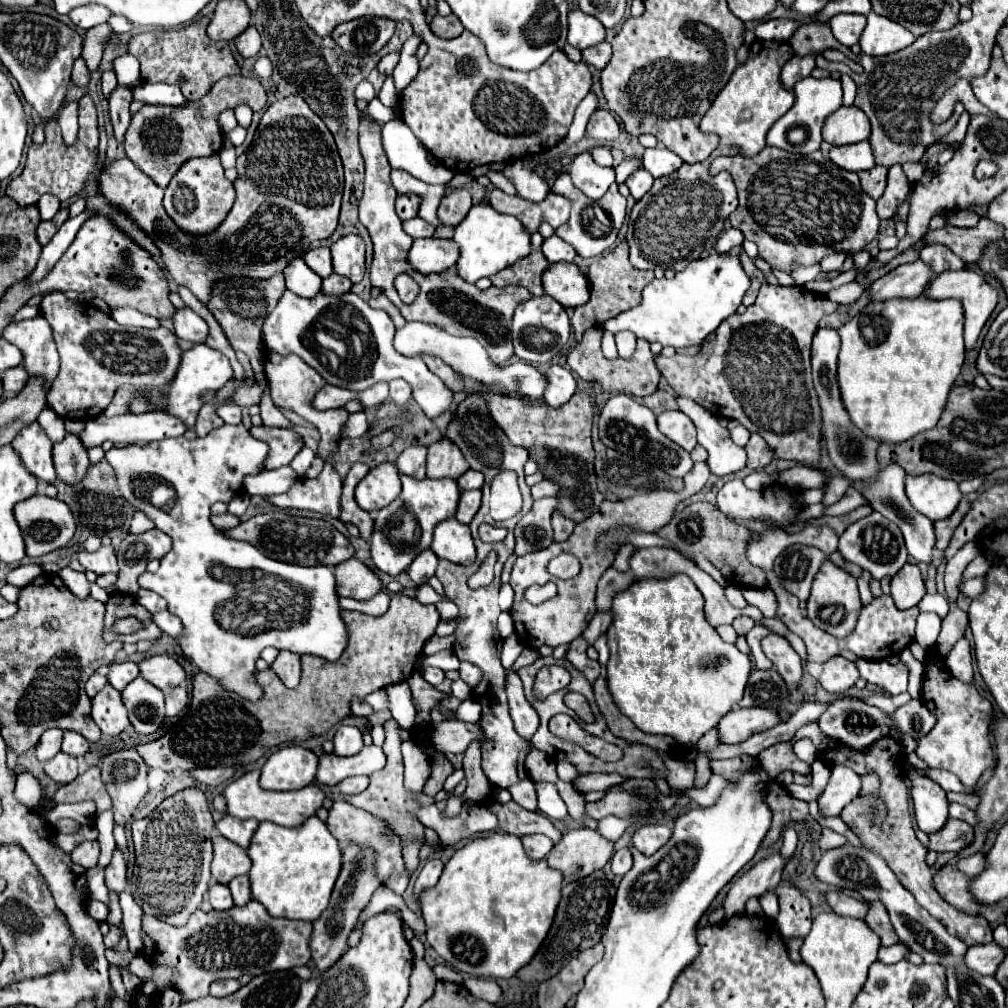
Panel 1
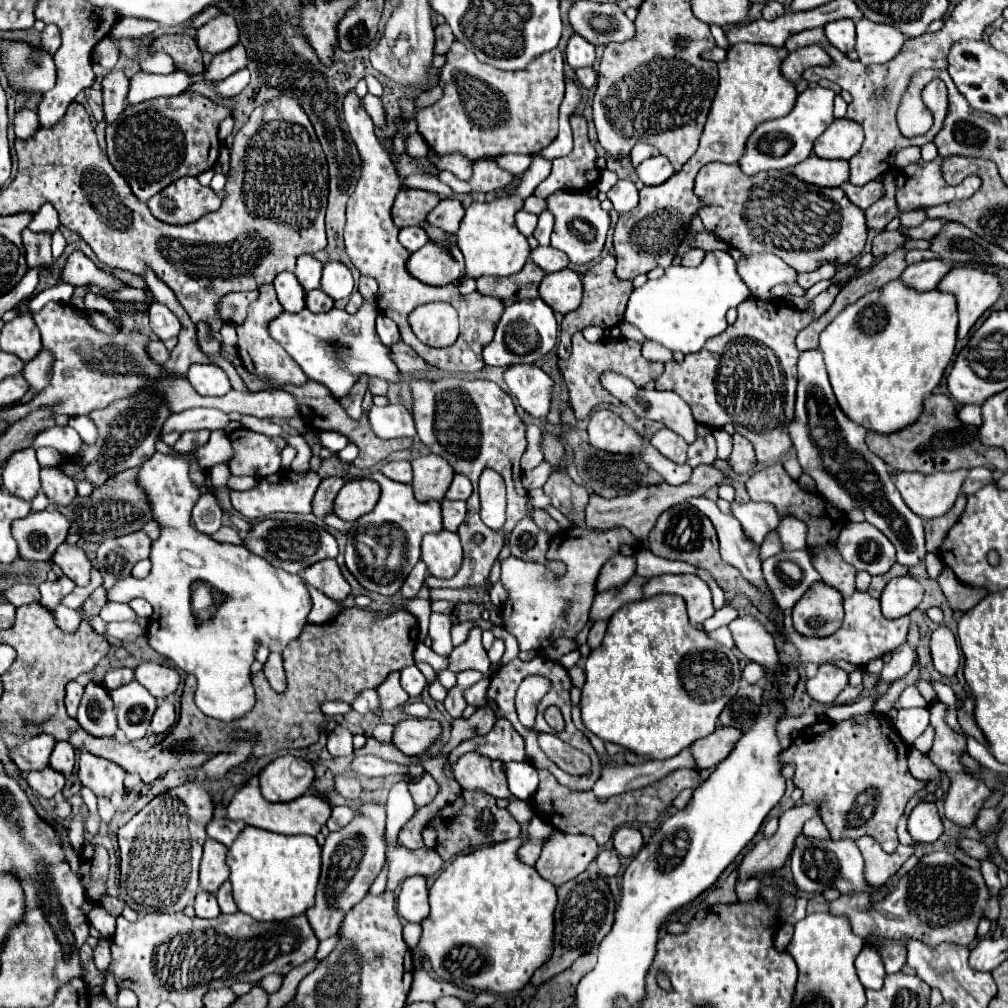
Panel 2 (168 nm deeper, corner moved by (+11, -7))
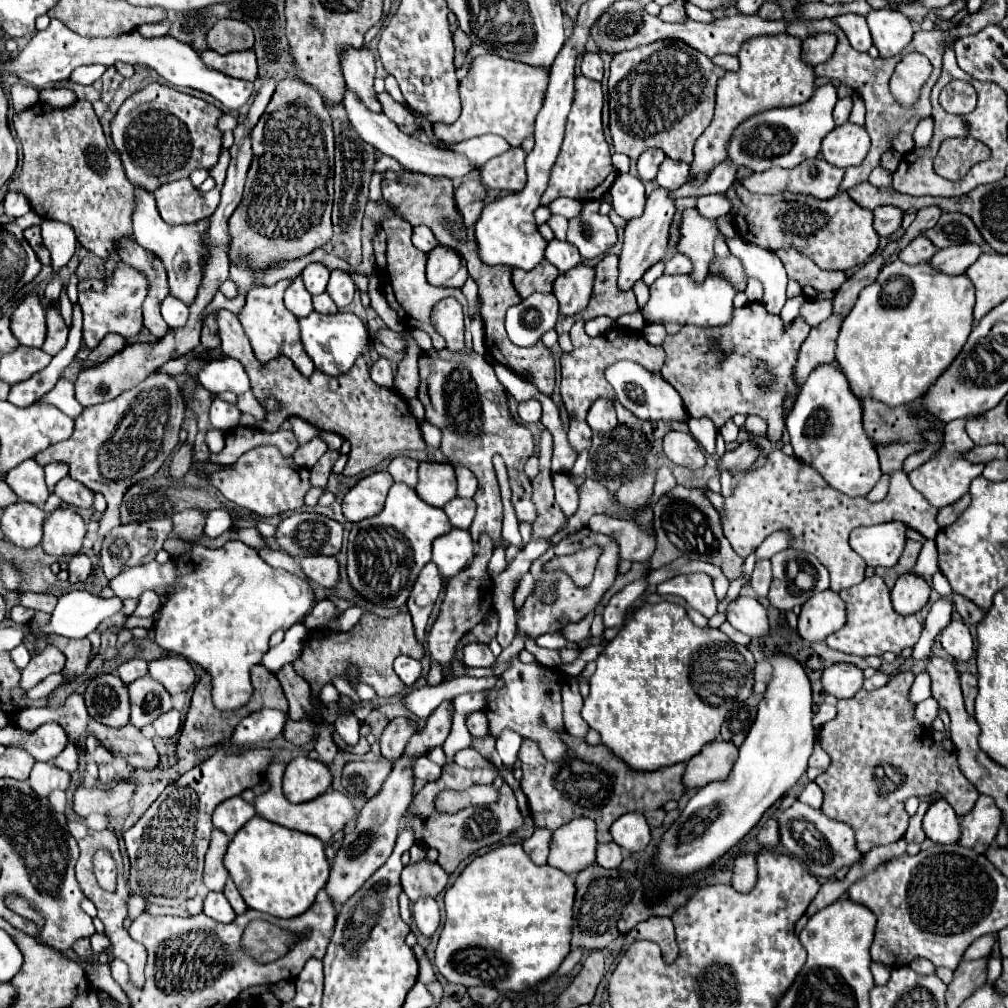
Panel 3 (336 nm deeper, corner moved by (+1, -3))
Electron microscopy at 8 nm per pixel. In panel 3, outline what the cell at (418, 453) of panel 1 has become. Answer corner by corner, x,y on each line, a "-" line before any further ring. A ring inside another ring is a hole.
395,457
391,463
389,463
389,473
393,475
395,481
401,481
401,483
407,483
409,487
415,487
417,485
417,461
411,459
411,457

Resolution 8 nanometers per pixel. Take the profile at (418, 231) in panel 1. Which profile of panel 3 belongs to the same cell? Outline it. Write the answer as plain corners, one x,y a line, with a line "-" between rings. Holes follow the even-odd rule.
419,225
419,227
413,227
413,245
415,245
419,251
429,253
429,251
437,245
437,241
435,241
431,229
427,229
425,225

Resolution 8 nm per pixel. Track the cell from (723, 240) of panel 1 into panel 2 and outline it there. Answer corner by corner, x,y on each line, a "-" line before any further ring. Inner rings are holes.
691,249
691,251
687,251
687,253
681,257
681,265
683,265
683,267
697,267
697,265
703,261
703,257
705,257
705,253
701,253
699,249

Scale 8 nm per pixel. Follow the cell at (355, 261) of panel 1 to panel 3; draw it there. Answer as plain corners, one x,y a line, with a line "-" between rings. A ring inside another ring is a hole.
341,269
331,271
331,279
327,283
327,293
337,303
339,309
347,307
351,303
351,299
353,299
353,293
355,293
355,283
353,283
351,275
341,271

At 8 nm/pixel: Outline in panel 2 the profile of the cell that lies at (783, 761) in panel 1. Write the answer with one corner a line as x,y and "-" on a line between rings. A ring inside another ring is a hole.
871,713
863,723
853,719
817,721
799,731
791,747
783,753
783,761
797,765
793,777
795,787
803,789
805,803
815,803
819,807
819,815
833,839
859,839
869,835
883,851
893,851
899,845
895,827
907,801
927,787
927,781
919,781
909,773
907,755
909,745
899,737
891,721
881,713
-
861,793
871,793
867,803
867,807
871,807
869,817
863,817
863,807
857,803

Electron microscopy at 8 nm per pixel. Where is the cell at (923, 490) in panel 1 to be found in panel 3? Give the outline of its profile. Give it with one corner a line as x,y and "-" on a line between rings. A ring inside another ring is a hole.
981,415
949,421
949,423
945,425
945,437
947,437
947,439
945,439
943,449
941,449
937,455
933,455
927,463
923,463
921,467
917,467
915,471
909,473
911,485
913,485
919,493
923,493
925,499
927,499
933,507
937,507
937,509
941,509
941,507
945,507
945,505
953,505
953,503
959,501
965,493
969,493
971,481
973,481
975,477
979,477
981,471
983,471
983,467
985,467
985,463
969,463
969,461
965,461
965,459
961,457
961,453
963,453
965,449
973,447
973,441
969,439
969,435
967,435
967,431
965,431
965,425
967,425
969,419
977,419
977,417
981,417

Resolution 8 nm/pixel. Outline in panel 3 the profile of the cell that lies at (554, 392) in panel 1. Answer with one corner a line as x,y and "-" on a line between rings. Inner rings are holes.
529,399
529,401
519,403
519,417
525,423
541,421
541,405
539,405
539,401
537,399

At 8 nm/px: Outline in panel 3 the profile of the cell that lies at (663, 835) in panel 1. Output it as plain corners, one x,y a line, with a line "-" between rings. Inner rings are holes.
627,813
611,825
611,835
619,847
631,853
643,851
649,843
649,825
641,813

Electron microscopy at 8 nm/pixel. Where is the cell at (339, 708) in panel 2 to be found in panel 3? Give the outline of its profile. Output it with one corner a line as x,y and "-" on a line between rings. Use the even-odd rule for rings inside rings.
325,685
325,687
321,689
319,697
323,699
323,703
325,703
325,705
335,705
335,703
339,703
339,699
341,699
339,691
337,691
333,685

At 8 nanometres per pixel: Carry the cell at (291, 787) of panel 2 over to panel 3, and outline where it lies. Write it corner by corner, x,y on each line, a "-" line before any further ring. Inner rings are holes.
295,757
287,763
283,775
283,795
291,803
303,803
319,797
331,785
327,765
309,757

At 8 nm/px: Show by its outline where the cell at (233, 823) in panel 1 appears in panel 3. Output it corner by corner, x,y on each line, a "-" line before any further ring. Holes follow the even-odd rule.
231,797
217,805
213,813
213,825
227,833
227,837
233,837
253,815
255,809
251,803
243,801
241,797

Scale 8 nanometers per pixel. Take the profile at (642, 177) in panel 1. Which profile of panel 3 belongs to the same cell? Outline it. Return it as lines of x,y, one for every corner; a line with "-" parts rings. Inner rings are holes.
629,173
625,175
617,175
615,183
609,189
611,193
611,205
613,211
617,215
621,215
623,219
633,219
639,217
639,213
643,213
645,207
645,187
641,183
639,177
633,177

